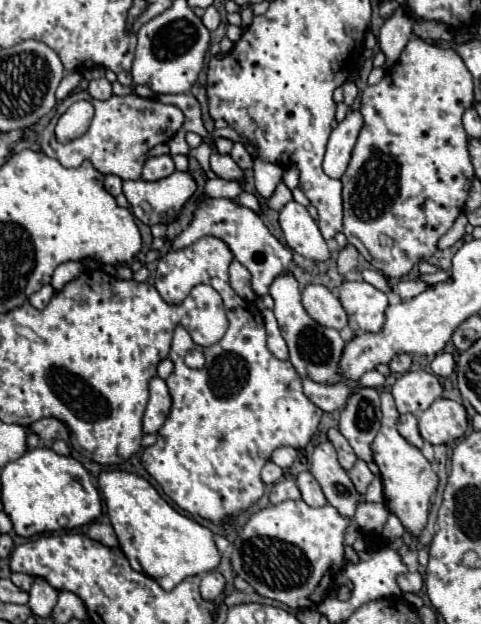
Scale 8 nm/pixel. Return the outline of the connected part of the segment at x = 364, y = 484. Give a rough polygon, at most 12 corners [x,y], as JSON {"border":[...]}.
{"border":[[358,460],[350,470],[360,498],[366,494],[374,475],[366,462]]}

